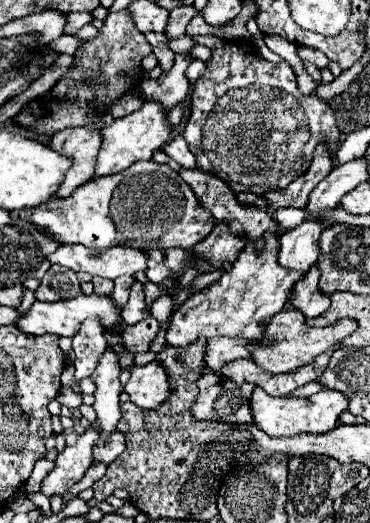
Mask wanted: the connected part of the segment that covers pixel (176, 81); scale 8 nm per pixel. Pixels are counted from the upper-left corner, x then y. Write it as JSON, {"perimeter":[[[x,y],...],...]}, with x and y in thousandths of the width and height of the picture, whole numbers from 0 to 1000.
{"perimeter":[[[478,103],[473,107],[473,126],[462,138],[435,141],[430,153],[386,153],[376,161],[376,184],[386,191],[408,191],[435,199],[441,214],[462,214],[500,184],[511,172],[511,153],[500,149],[500,134],[516,111],[505,103]]]}

